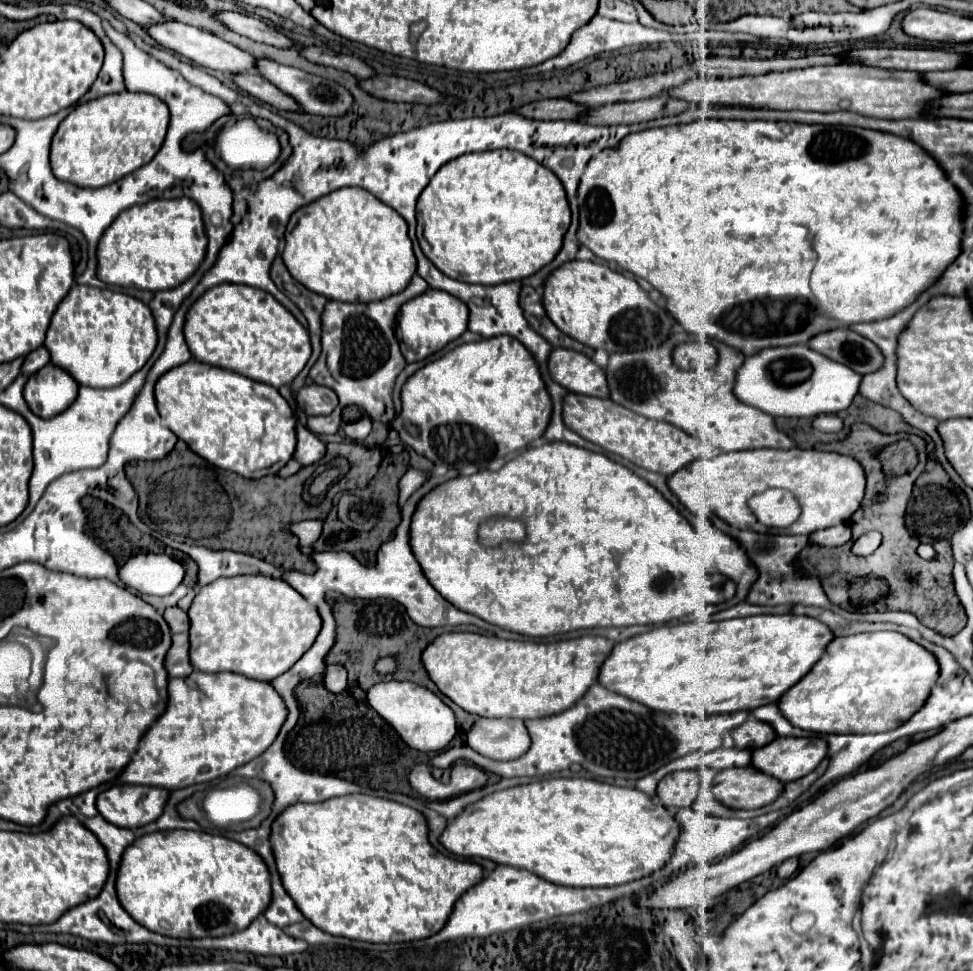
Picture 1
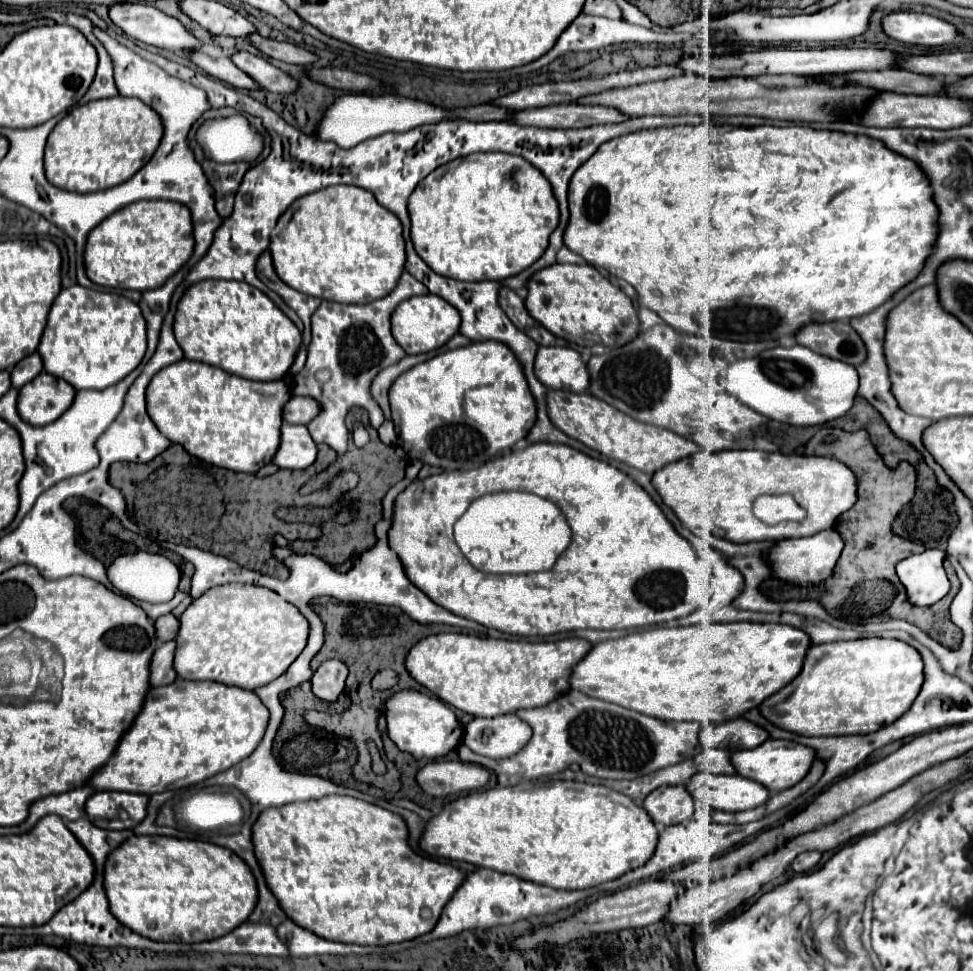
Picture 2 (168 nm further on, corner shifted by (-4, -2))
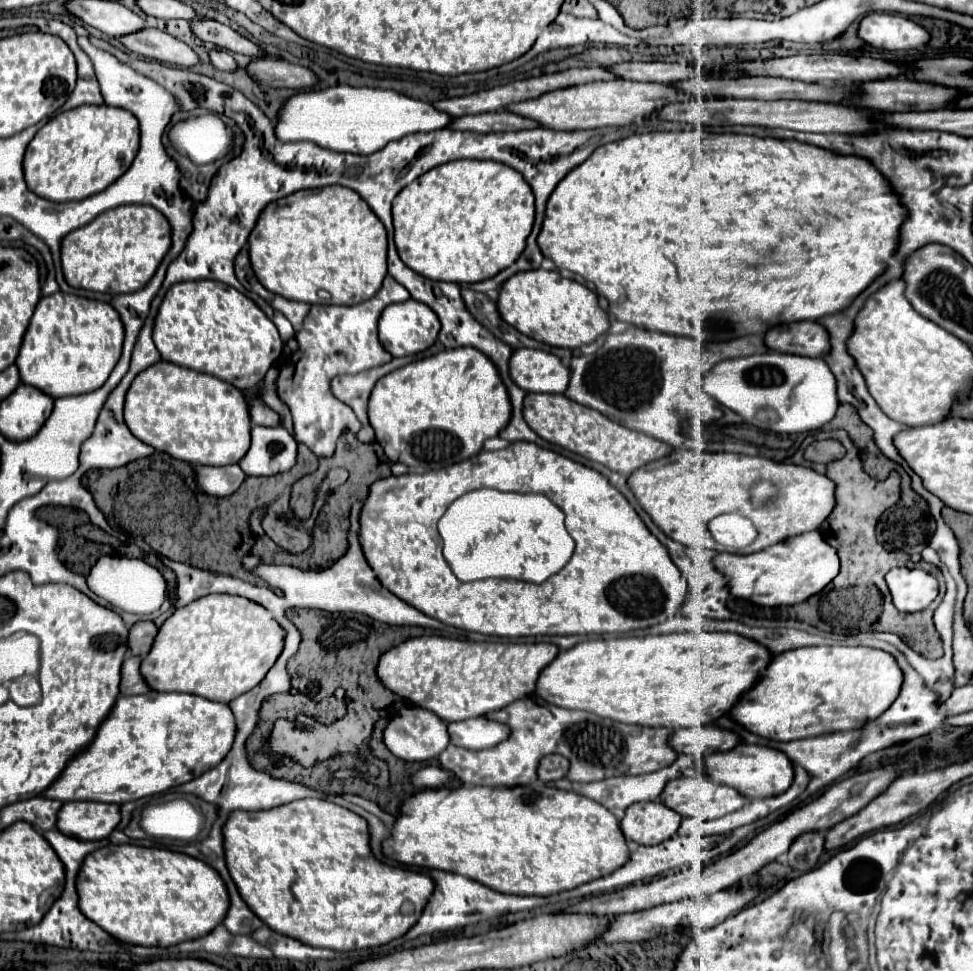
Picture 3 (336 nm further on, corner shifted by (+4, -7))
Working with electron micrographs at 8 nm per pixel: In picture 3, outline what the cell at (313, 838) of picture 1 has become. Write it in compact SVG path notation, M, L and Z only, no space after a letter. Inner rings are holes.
M294 800L262 812L234 810L222 836L226 868L248 908L270 930L308 946L348 952L388 944L410 930L434 890L430 876L376 860L368 846L366 820L326 800Z

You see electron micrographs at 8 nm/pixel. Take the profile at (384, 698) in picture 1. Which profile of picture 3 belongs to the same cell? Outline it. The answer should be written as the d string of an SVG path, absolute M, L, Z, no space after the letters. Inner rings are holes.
M404 706L398 710L398 714L390 720L390 724L384 730L384 744L388 750L408 762L422 762L436 758L446 746L448 746L448 732L446 722L442 722L436 714L416 708L416 706Z

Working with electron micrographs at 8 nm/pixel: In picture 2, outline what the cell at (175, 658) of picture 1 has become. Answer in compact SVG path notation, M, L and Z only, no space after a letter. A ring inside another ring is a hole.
M166 641L152 655L152 677L150 677L152 687L168 685L178 677L174 669L174 653L176 653L176 641Z

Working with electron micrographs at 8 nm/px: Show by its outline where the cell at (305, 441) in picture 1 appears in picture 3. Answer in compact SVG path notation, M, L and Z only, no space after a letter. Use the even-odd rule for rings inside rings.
M252 426L250 450L240 458L238 466L248 476L274 476L294 466L296 448L296 440L284 426Z

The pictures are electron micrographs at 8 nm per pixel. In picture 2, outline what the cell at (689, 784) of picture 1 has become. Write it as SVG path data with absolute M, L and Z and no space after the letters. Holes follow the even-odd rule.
M662 785L660 789L652 791L646 797L644 809L652 817L652 821L664 825L676 825L692 817L694 799L682 785Z

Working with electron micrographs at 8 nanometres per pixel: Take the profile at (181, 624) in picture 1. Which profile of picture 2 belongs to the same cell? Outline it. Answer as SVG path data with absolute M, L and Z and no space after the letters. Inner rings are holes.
M172 613L168 615L162 615L156 619L156 633L158 633L158 639L160 641L170 641L170 639L176 639L176 633L180 631L180 621L178 617L174 617Z

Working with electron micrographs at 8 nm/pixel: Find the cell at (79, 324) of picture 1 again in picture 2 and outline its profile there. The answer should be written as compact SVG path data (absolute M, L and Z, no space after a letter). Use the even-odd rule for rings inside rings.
M72 285L56 297L38 345L44 371L68 381L74 389L106 389L134 371L146 353L146 321L140 305L96 289Z

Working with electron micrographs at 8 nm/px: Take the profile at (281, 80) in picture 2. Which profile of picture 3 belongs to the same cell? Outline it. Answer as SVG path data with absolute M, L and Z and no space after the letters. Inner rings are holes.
M210 50L210 62L218 68L218 70L234 70L236 62L232 60L232 56L224 50Z

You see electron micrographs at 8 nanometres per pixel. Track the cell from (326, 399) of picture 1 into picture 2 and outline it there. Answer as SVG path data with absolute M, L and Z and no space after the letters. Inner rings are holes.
M292 395L290 401L284 405L284 421L308 425L318 415L318 409L320 409L320 403L316 399Z

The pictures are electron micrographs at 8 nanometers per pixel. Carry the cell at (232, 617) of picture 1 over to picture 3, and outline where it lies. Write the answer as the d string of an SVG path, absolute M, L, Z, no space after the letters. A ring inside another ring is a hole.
M212 594L194 600L184 608L178 608L160 626L150 652L142 658L140 674L146 680L146 684L156 692L184 692L228 704L240 694L252 690L264 678L264 674L272 668L272 664L280 656L282 646L284 646L284 630L264 606L246 600L242 596Z

